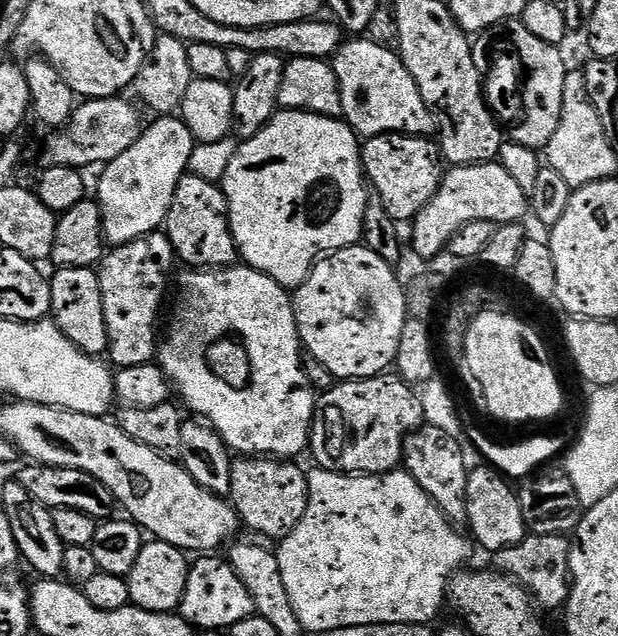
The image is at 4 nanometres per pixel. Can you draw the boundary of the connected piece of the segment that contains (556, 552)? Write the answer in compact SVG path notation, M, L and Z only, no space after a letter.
M535 531L521 543L494 553L493 561L498 572L508 574L512 581L518 581L527 590L540 610L562 610L571 594L570 554L571 541L566 536L541 535Z

